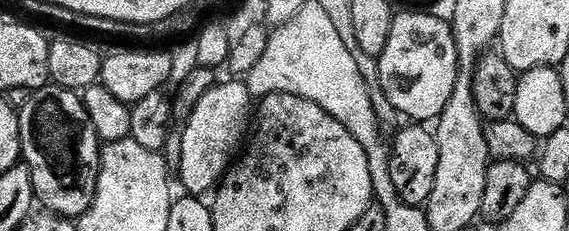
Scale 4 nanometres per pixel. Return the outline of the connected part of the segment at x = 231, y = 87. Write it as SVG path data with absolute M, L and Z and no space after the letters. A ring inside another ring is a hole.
M220 81L204 94L202 101L198 101L192 111L192 116L183 124L184 136L180 139L180 175L184 178L185 192L211 192L219 184L249 134L253 115L254 96L248 90L247 82Z

